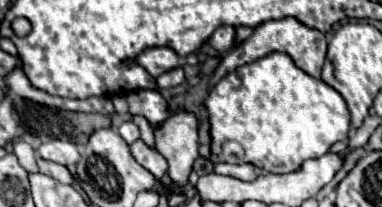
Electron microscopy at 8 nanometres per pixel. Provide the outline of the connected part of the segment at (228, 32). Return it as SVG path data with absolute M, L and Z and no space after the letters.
M221 26L217 28L211 38L209 38L209 44L219 52L219 54L225 54L231 46L233 46L233 40L235 40L235 28L233 26Z

